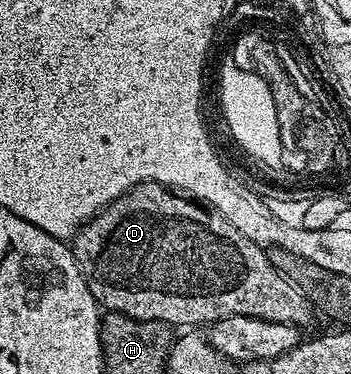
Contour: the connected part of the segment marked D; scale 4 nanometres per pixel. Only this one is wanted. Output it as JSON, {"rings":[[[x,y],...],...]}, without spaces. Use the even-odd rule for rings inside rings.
{"rings":[[[148,182],[139,184],[136,188],[130,188],[121,198],[114,200],[109,206],[102,208],[93,219],[88,220],[86,224],[80,227],[79,231],[73,237],[73,251],[75,261],[93,294],[93,298],[109,312],[120,312],[129,318],[138,320],[156,320],[168,326],[175,324],[187,324],[183,326],[210,326],[221,318],[230,316],[252,316],[261,318],[269,322],[285,322],[296,326],[304,326],[311,320],[313,309],[304,296],[287,281],[284,276],[269,262],[267,252],[260,245],[254,244],[237,226],[233,226],[219,212],[213,208],[204,206],[196,202],[186,194],[180,194],[172,189],[167,188],[164,184],[158,182]]]}

